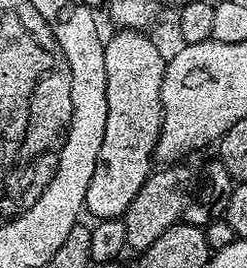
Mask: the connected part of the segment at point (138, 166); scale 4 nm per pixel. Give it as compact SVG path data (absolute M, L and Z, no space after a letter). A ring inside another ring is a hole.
M118 28L116 32L117 34L110 41L108 38L104 42L103 67L107 83L107 127L103 131L99 159L95 163L95 175L91 175L91 183L87 183L85 196L84 212L90 213L93 219L124 218L127 207L131 207L131 199L139 195L139 187L143 187L143 183L149 178L154 168L154 154L157 152L157 140L161 134L161 88L167 60L166 54L161 54L160 47L142 30Z

